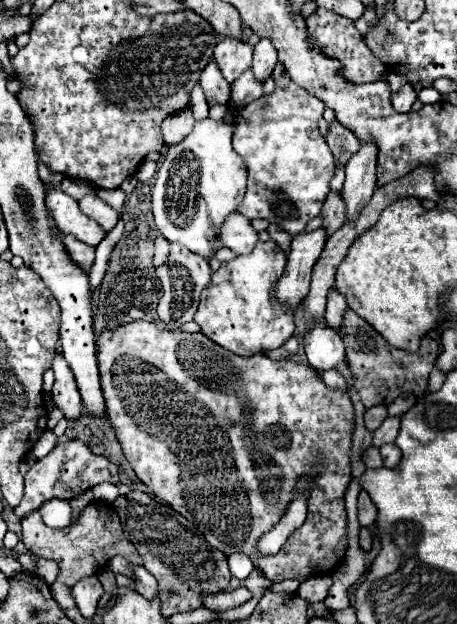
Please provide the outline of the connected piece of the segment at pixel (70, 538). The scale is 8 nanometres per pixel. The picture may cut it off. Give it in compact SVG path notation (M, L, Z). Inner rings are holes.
M106 503L86 505L80 511L76 523L72 523L64 529L52 529L48 525L44 525L40 513L32 511L30 515L26 515L22 519L22 541L34 557L46 557L46 559L52 559L52 561L58 563L60 573L58 573L56 581L52 583L52 593L54 593L54 599L60 605L74 605L70 601L72 595L68 595L68 583L64 583L64 567L68 567L68 575L86 577L86 575L96 573L96 563L108 563L114 555L122 555L132 565L142 563L136 547L124 537L116 511L112 509L112 505L106 505Z

